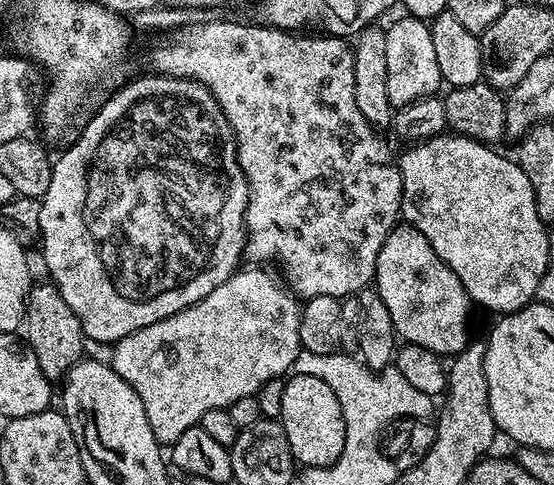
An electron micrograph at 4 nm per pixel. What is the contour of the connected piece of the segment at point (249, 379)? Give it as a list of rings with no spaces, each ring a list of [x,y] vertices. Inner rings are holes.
[[[253,264],[248,268],[250,270],[238,269],[237,273],[232,274],[227,280],[223,280],[223,284],[219,284],[219,288],[215,288],[215,292],[207,292],[207,296],[203,296],[203,300],[199,300],[147,328],[139,328],[139,332],[131,332],[131,336],[123,336],[112,347],[113,371],[119,376],[123,376],[123,380],[127,380],[127,384],[131,384],[131,388],[135,388],[135,392],[139,392],[139,400],[143,400],[143,409],[147,411],[147,420],[151,420],[151,432],[155,432],[157,442],[171,444],[175,440],[179,440],[179,436],[183,436],[183,432],[187,432],[187,428],[200,423],[203,412],[211,412],[211,408],[223,410],[231,404],[235,404],[235,400],[254,397],[257,391],[263,388],[263,384],[267,384],[267,380],[288,375],[293,370],[293,361],[295,361],[297,353],[301,351],[301,341],[299,340],[301,306],[298,299],[287,289],[282,275],[276,269],[266,268],[261,264]]]

